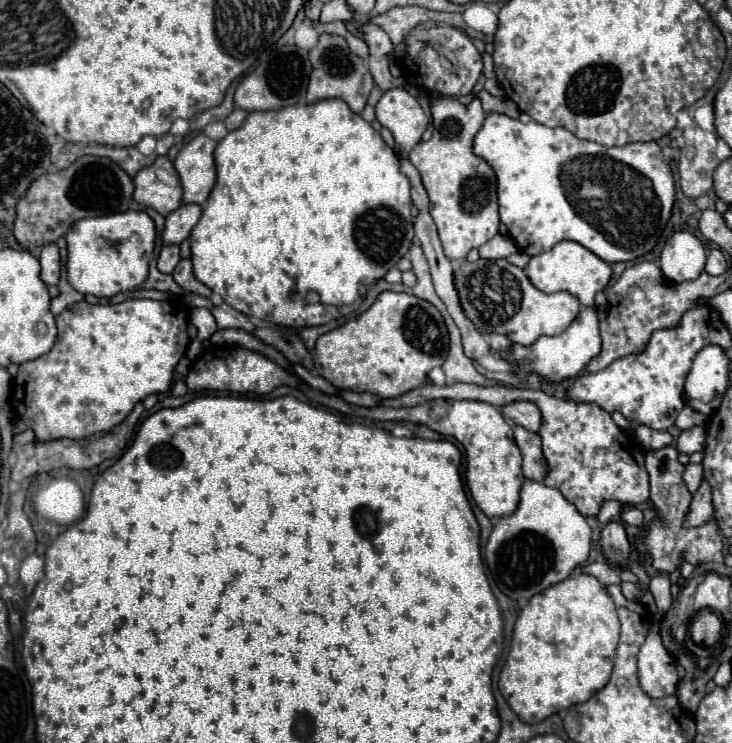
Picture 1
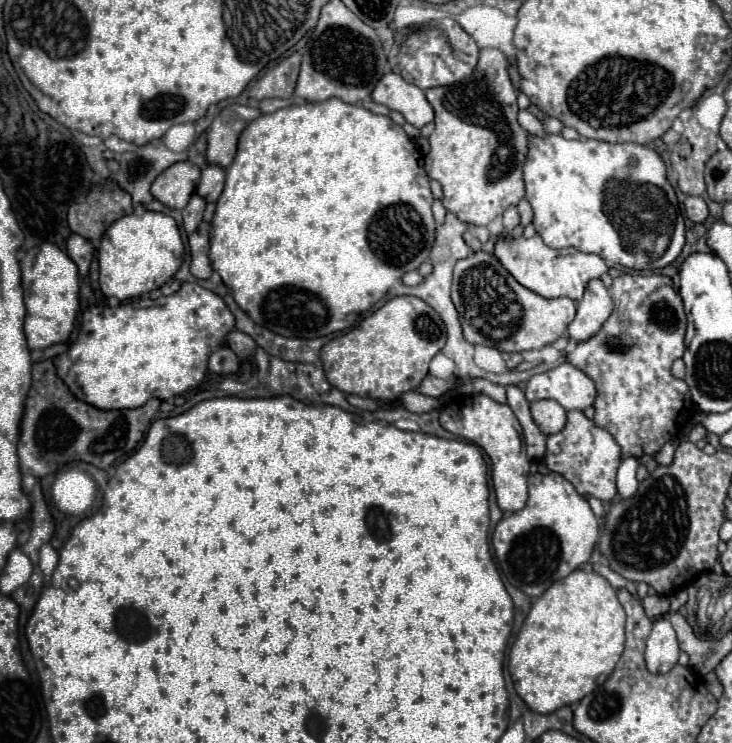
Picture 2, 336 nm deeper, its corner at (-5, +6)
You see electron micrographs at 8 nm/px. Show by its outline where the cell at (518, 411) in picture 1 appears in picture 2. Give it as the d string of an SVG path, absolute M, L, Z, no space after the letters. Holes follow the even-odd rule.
M538 400L530 404L532 418L538 424L538 428L550 436L560 432L566 426L566 410L554 402L554 400Z

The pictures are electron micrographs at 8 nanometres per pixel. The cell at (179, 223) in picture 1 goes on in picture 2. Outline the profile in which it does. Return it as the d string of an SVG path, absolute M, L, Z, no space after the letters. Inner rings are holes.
M206 164L202 170L202 178L200 178L200 184L196 188L196 194L202 196L206 202L216 202L218 196L222 194L224 178L226 178L226 172L222 166Z

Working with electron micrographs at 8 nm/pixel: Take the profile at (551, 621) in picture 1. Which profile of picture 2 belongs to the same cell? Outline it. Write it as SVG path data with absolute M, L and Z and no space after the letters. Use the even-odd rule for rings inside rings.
M574 570L570 576L554 582L534 604L526 616L516 642L510 648L508 670L518 696L528 704L532 712L550 714L562 706L582 700L596 690L614 670L624 650L624 622L626 614L616 598L616 590L606 578L596 572Z

